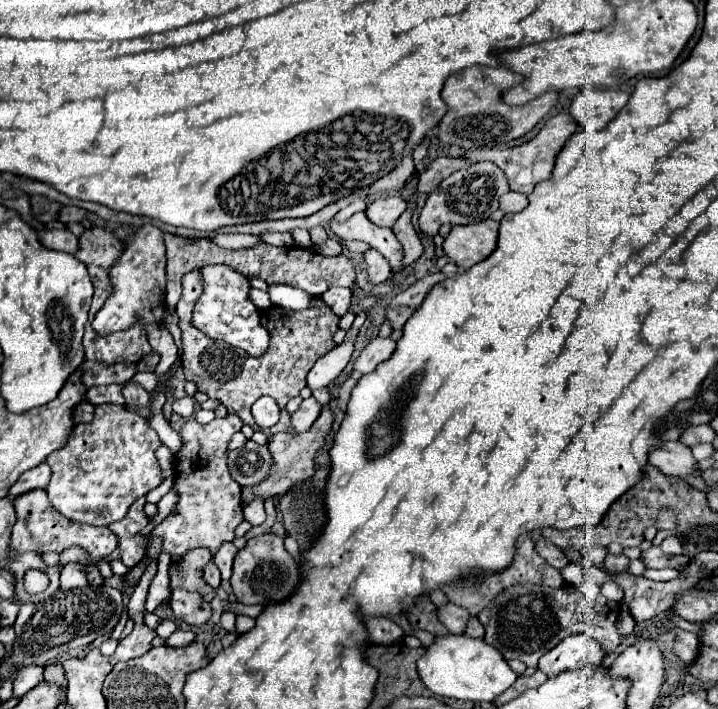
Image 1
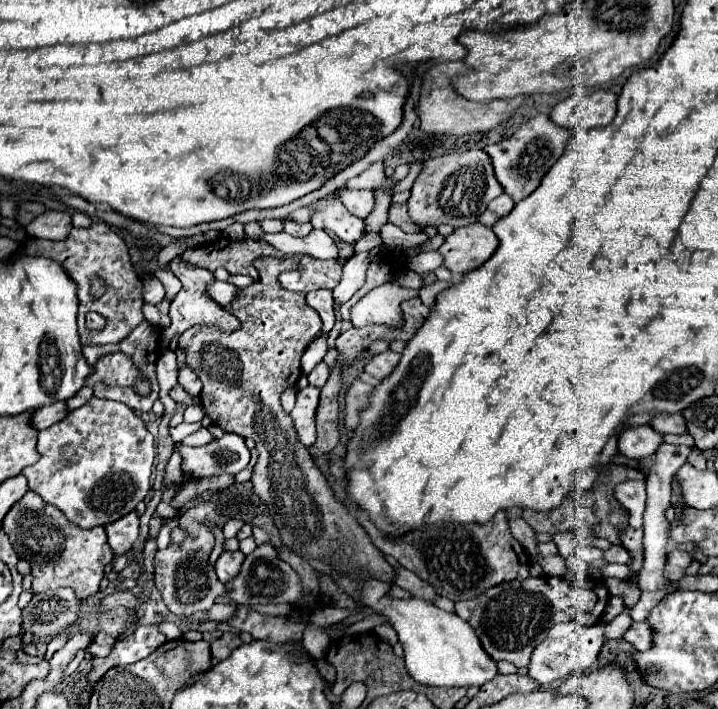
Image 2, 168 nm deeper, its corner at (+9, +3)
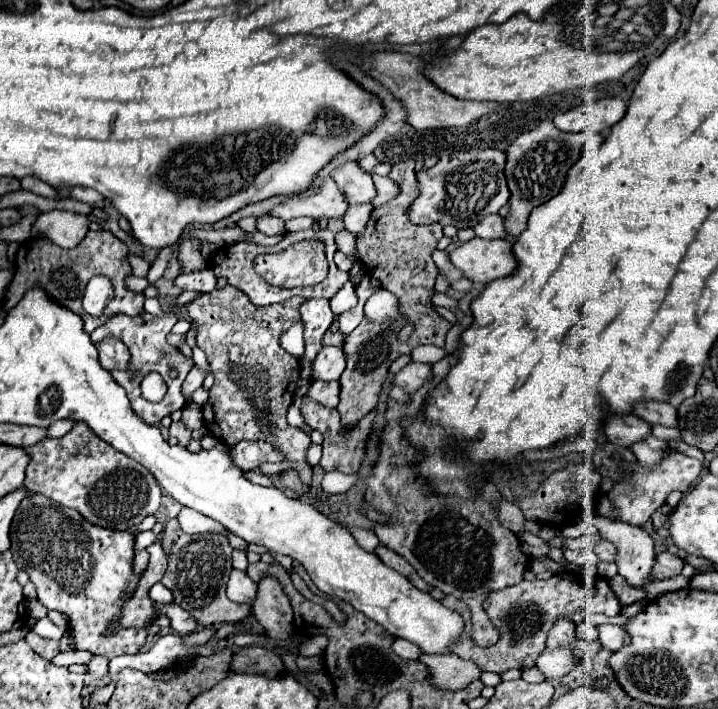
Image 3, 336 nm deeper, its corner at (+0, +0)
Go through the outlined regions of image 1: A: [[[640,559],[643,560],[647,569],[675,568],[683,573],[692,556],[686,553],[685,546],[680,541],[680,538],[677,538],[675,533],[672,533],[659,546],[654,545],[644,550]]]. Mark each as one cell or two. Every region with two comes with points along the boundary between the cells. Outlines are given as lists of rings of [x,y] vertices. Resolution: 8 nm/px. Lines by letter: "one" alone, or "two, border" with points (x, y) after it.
A: two, border (659, 546), (663, 552), (668, 554), (678, 555), (685, 553)

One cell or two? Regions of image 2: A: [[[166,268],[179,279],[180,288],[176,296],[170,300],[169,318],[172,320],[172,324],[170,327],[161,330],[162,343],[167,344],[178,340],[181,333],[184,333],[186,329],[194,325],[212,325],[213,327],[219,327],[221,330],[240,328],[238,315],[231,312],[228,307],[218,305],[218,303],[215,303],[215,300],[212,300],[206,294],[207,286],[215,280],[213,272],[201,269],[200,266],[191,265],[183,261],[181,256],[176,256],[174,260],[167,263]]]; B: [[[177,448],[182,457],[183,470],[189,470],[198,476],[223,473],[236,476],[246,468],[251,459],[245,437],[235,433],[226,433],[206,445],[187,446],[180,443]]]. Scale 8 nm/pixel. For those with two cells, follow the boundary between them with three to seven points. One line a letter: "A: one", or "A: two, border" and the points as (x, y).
A: one
B: one

